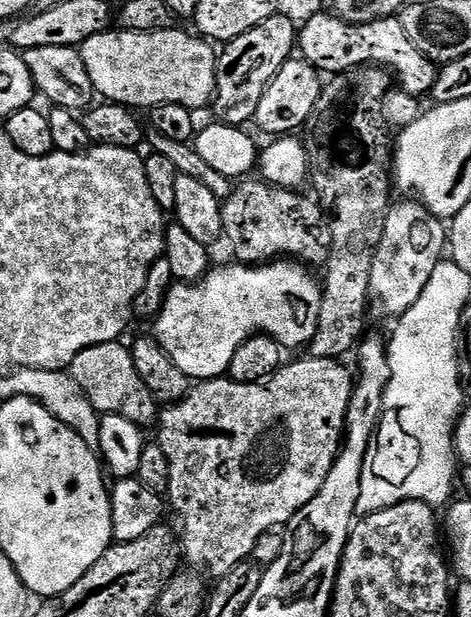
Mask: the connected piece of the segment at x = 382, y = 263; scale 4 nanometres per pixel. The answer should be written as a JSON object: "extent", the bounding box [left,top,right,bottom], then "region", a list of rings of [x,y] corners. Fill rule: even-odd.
{"extent":[369,198,447,318],"region":[[[405,198],[402,204],[394,203],[387,214],[386,229],[371,267],[369,299],[372,307],[385,316],[400,318],[415,302],[435,266],[439,266],[447,252],[447,228],[442,217],[431,214],[424,204],[413,198]]]}

